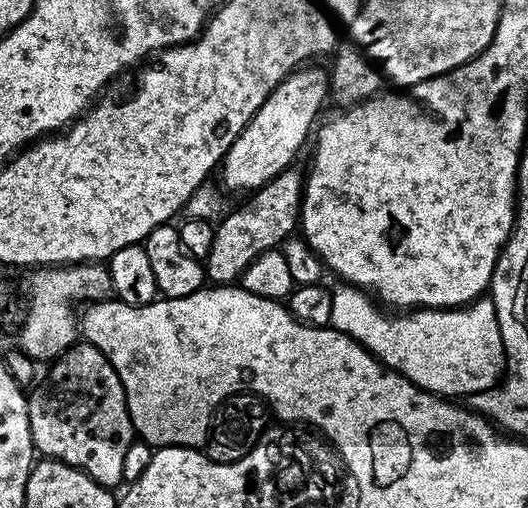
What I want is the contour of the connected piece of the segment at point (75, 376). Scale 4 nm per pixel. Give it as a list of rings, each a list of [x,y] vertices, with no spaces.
[[[75,344],[64,350],[50,363],[51,371],[48,372],[47,379],[41,384],[39,382],[27,394],[31,439],[43,458],[55,458],[59,462],[75,466],[78,470],[84,470],[97,484],[115,488],[115,485],[123,482],[125,452],[129,452],[129,444],[136,441],[137,435],[129,416],[127,393],[113,364],[109,364],[107,357],[97,347],[82,345]]]

